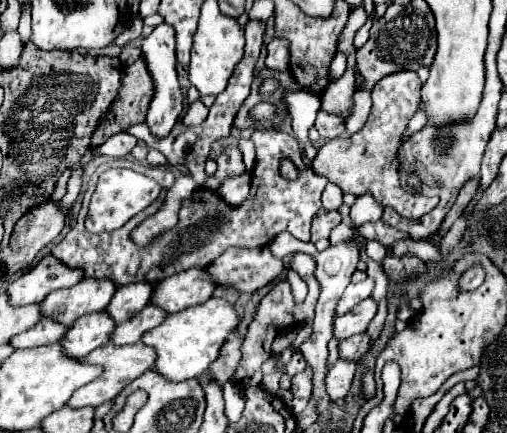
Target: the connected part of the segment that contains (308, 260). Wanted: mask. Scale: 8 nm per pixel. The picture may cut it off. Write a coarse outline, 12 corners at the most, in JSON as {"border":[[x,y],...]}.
{"border":[[294,255],[308,283],[302,305],[288,281],[260,301],[242,343],[238,385],[260,385],[278,331],[314,319],[320,285],[314,257]]}

